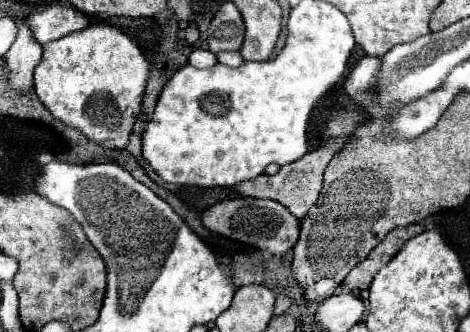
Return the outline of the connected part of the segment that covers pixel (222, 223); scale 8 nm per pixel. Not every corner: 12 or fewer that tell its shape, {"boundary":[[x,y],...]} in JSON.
{"boundary":[[270,199],[216,203],[202,223],[218,235],[284,255],[298,219]]}

